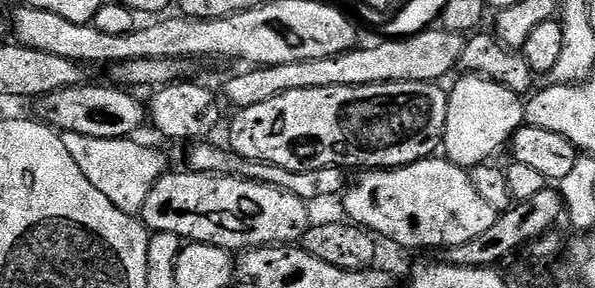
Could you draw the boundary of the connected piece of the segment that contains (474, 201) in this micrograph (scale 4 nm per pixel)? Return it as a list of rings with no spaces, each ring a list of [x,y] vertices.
[[[445,158],[421,160],[403,168],[366,170],[359,176],[362,177],[358,184],[351,183],[341,197],[350,215],[347,217],[358,227],[379,237],[387,236],[402,248],[441,250],[464,246],[464,242],[480,238],[480,234],[490,229],[500,215],[480,198],[480,194],[476,194],[469,171],[457,168]]]

